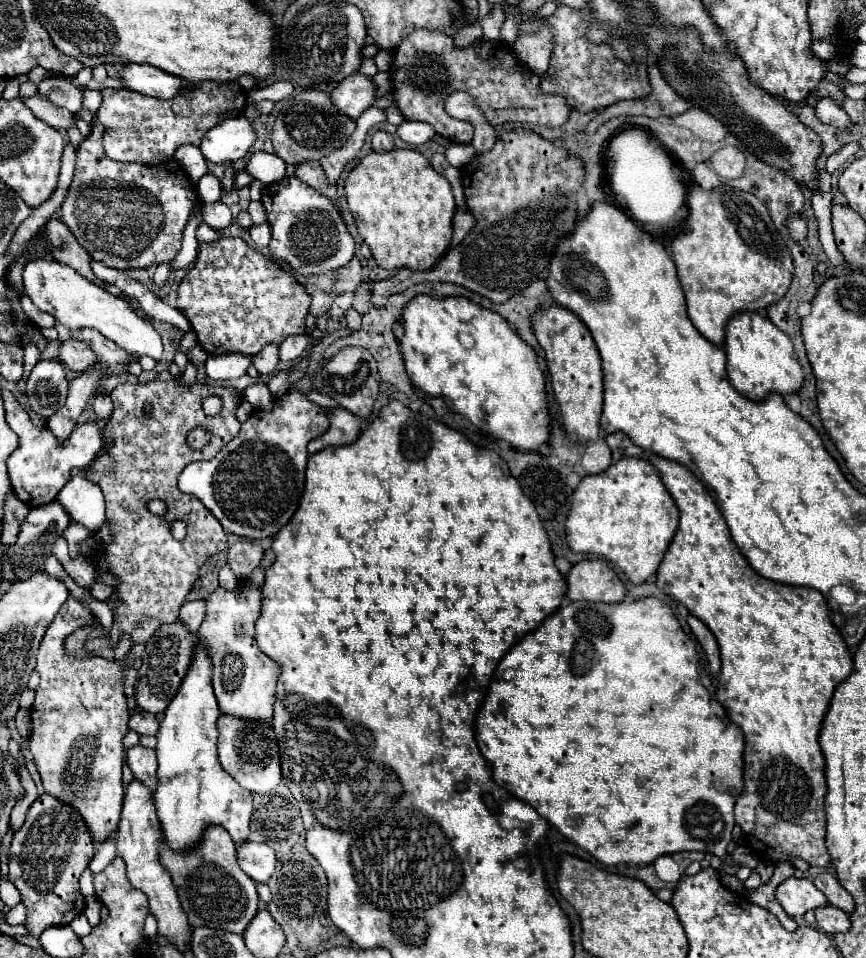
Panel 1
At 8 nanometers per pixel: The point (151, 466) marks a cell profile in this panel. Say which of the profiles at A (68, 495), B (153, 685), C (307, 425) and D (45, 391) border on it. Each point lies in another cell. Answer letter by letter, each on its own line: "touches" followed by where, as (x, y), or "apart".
A: touches (101, 492)
B: touches (157, 630)
C: touches (197, 497)
D: apart

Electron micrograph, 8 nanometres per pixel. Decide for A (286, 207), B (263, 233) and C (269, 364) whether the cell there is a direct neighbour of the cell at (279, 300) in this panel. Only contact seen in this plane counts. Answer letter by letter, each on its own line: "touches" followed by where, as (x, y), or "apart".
A: touches (278, 262)
B: touches (253, 245)
C: touches (264, 346)

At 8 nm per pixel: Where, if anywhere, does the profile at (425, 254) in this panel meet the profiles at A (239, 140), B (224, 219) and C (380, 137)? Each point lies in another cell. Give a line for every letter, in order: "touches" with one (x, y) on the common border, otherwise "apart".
A: apart
B: apart
C: touches (383, 150)

